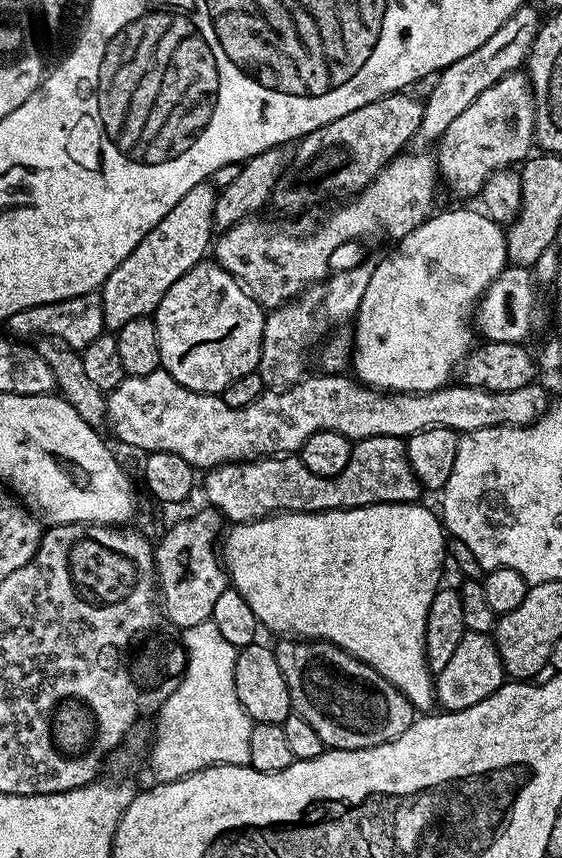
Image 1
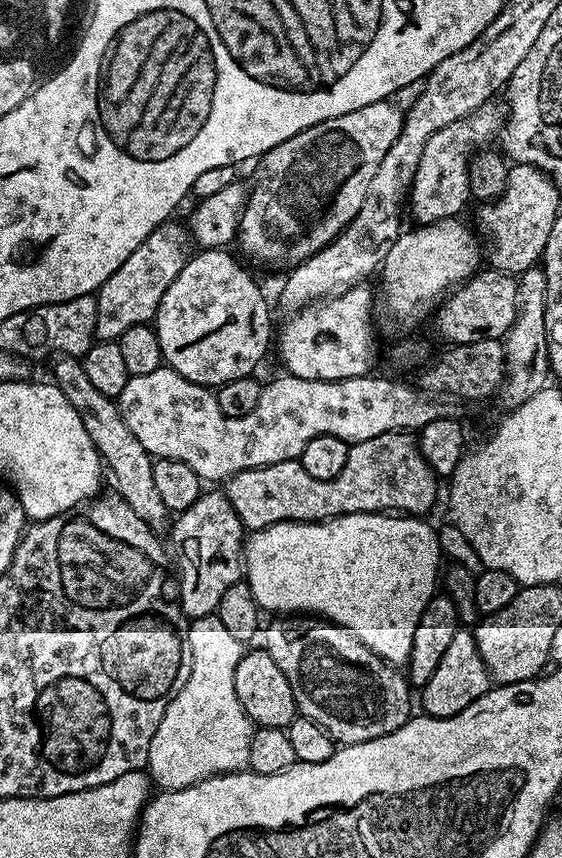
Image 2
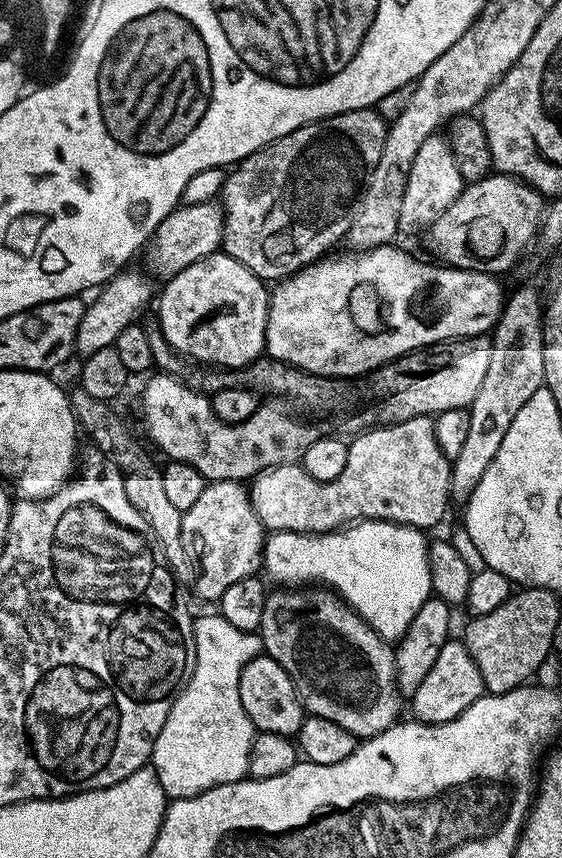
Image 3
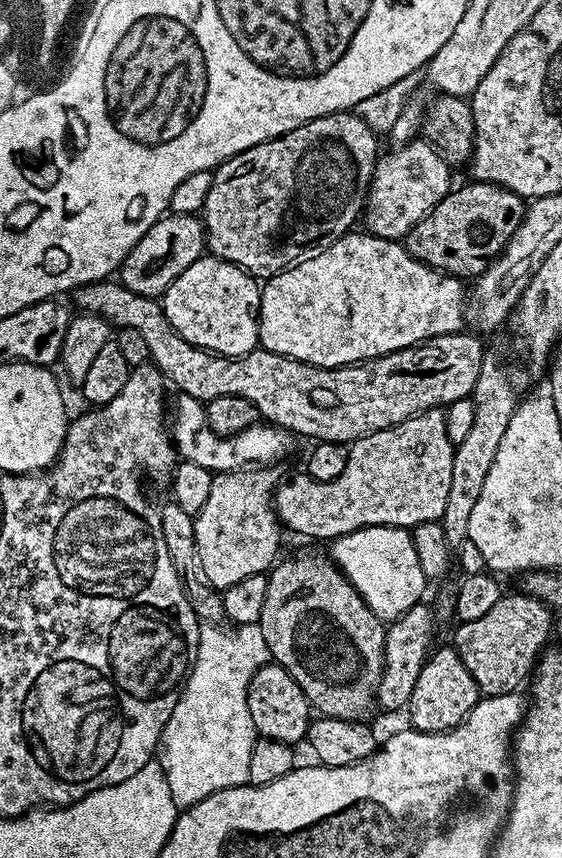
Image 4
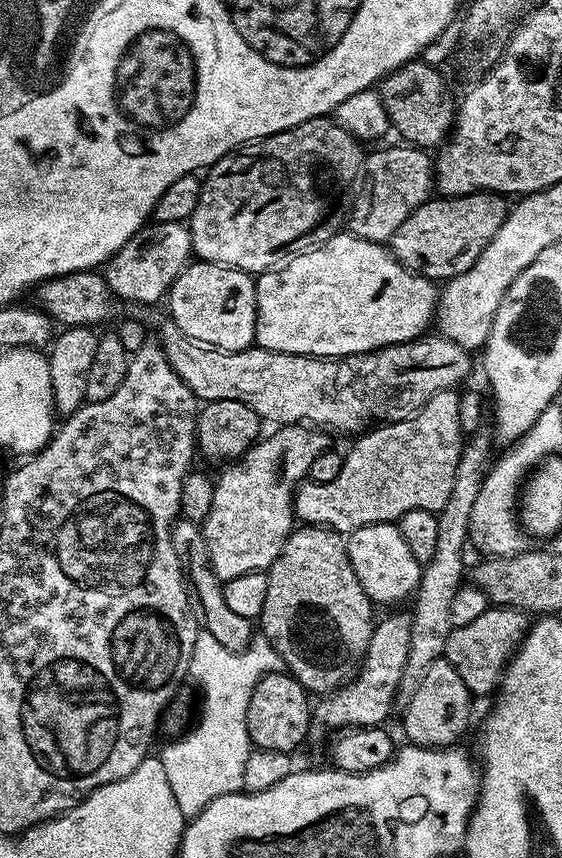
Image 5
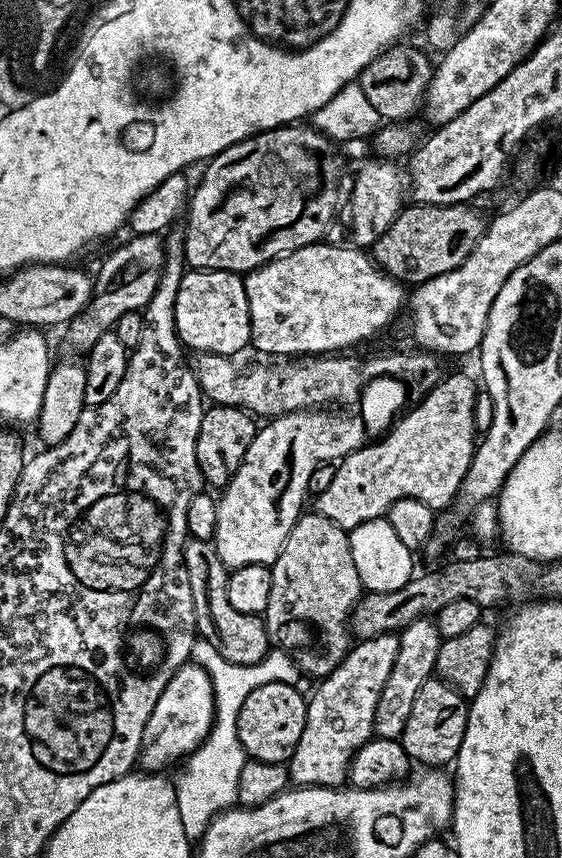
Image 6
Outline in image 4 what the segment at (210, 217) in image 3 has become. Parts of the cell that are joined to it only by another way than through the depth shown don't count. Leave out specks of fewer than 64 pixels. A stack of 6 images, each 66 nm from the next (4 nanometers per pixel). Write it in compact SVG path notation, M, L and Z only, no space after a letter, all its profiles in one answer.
M165 214L146 230L146 234L142 234L142 238L138 238L130 254L126 254L118 269L119 283L139 296L163 297L174 278L205 252L204 221L199 215Z

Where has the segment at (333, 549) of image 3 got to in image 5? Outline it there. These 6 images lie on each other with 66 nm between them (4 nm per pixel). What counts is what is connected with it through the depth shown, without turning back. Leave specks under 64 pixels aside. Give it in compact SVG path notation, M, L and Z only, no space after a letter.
M371 524L359 528L347 537L348 557L366 590L377 605L396 604L415 593L420 583L422 566L410 554L410 546L402 538L399 527L391 524Z

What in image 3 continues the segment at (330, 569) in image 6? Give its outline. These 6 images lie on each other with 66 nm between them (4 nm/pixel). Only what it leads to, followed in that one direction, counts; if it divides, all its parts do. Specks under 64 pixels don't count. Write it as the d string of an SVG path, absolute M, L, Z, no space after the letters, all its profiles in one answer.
M292 586L269 595L258 629L262 648L290 674L305 713L326 718L358 738L376 736L401 719L402 697L396 689L396 653L350 605L323 586Z

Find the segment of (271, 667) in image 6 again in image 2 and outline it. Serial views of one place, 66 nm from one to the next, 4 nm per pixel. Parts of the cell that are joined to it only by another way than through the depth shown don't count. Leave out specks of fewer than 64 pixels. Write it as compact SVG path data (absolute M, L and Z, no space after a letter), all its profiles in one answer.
M219 616L192 620L190 638L190 678L186 686L166 706L162 722L150 742L146 771L155 787L165 792L194 786L211 776L243 772L248 768L253 723L234 694L234 670L246 651L245 641L234 638Z

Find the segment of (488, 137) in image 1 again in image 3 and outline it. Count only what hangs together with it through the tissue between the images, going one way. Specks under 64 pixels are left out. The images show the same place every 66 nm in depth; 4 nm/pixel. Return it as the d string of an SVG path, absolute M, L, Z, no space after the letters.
M440 134L426 138L426 142L418 146L418 154L414 154L414 162L408 171L408 184L398 214L397 229L401 233L423 233L432 225L434 218L438 218L438 214L442 214L442 210L446 210L446 206L450 206L450 202L458 198L465 183L465 180L460 177L451 143Z

